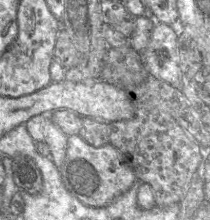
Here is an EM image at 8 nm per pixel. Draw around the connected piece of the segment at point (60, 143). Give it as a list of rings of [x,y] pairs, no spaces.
[[[50,114],[36,115],[25,125],[36,142],[42,141],[49,145],[51,160],[60,169],[66,156],[68,136],[54,124]]]

